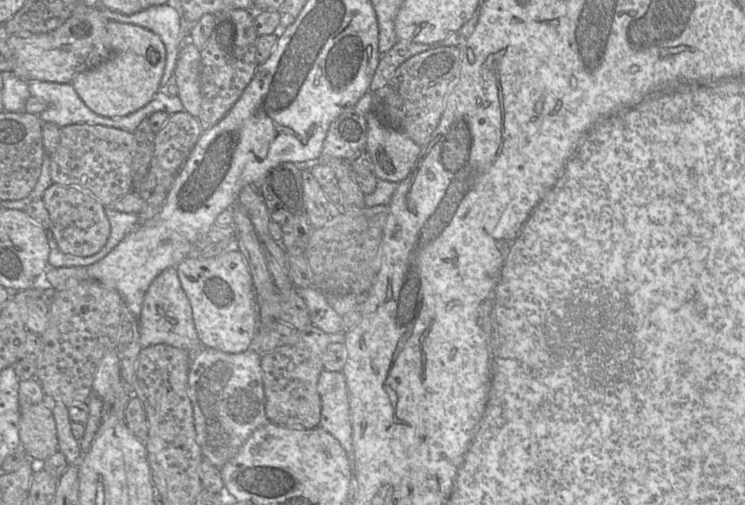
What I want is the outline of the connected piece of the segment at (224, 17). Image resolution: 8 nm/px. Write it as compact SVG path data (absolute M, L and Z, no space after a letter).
M230 9L215 14L215 24L206 45L200 50L202 103L197 117L203 131L218 123L239 99L250 83L259 62L256 58L258 34L254 10Z

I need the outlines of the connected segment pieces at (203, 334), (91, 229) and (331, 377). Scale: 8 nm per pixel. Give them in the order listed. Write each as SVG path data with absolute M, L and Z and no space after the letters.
M227 250L211 258L188 256L177 265L177 270L191 304L202 346L227 353L241 353L249 349L258 329L258 314L253 280L244 255L239 250Z
M52 183L44 191L42 199L49 213L50 229L62 252L80 257L91 256L106 244L110 235L106 208L86 190Z
M322 370L317 390L321 399L319 426L330 433L349 457L353 457L350 395L343 372Z

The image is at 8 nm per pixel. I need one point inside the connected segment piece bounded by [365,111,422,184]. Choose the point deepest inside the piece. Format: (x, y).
(394, 154)

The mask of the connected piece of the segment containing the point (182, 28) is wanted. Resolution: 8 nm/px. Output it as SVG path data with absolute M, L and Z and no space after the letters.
M165 3L126 15L113 11L102 4L98 4L96 7L109 21L138 25L151 30L161 38L166 48L166 60L160 84L161 87L165 86L174 72L179 51L188 40L188 28L192 25L184 21L181 10Z

